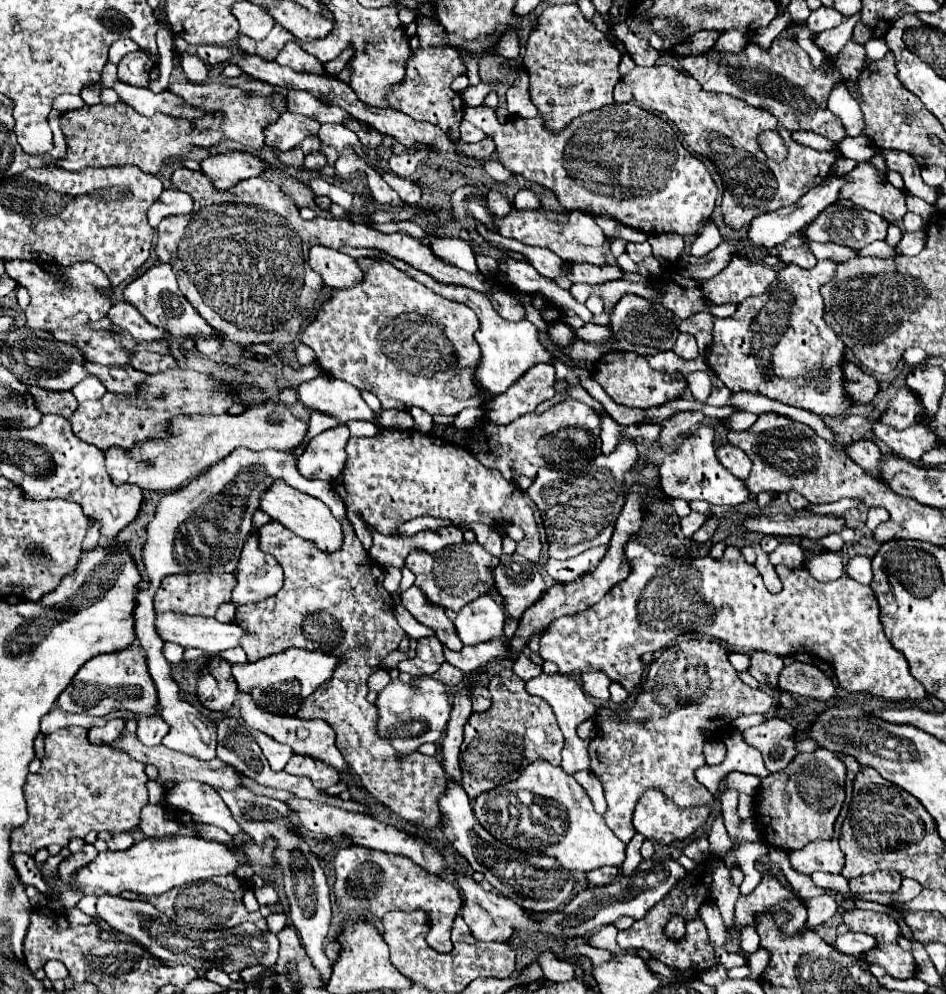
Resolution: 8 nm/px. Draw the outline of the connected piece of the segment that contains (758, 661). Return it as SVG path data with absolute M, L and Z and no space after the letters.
M755 651L749 655L749 673L759 683L769 685L771 689L777 687L781 669L783 669L783 659L779 655L767 655L763 651Z

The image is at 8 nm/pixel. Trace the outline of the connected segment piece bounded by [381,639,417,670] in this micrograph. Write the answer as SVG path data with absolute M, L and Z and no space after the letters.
M412 639L410 641L410 647L407 649L407 651L401 652L399 649L396 649L395 651L391 652L388 654L382 661L382 667L390 670L395 667L401 662L405 661L405 659L411 659L415 657L416 655L416 646L417 646L417 641Z

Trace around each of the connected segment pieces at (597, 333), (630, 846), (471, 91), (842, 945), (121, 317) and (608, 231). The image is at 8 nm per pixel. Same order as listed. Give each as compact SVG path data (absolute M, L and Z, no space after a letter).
M585 323L581 329L571 329L573 335L587 339L587 341L601 341L607 343L609 339L613 339L613 333L609 331L609 327L605 325L595 325L595 323Z
M635 833L633 839L627 843L627 857L625 857L623 865L621 865L623 875L629 875L629 873L643 861L643 857L641 857L641 853L639 853L639 847L641 847L643 841L645 841L645 837L643 837L641 833Z
M479 83L479 85L467 87L467 89L461 93L461 97L463 97L465 107L477 107L477 105L483 103L483 99L485 99L487 93L489 93L489 87L483 85L483 83Z
M845 933L835 939L835 949L839 949L845 955L861 955L865 951L871 951L875 947L875 937L865 933Z
M127 301L115 303L109 309L109 315L107 317L111 319L111 323L115 323L119 329L129 331L139 341L153 341L153 339L159 341L159 339L163 339L167 335L163 329L157 329L151 323L147 323L139 315L139 311L135 311L135 307L131 307Z
M603 215L603 217L593 217L595 219L595 223L603 229L603 233L605 233L605 237L613 237L615 235L615 231L617 231L617 227L619 227L619 223L615 221L615 219L611 219L611 217L607 217L607 215Z

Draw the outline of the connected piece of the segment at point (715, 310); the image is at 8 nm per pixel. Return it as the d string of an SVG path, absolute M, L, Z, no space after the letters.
M723 303L723 305L709 305L709 313L713 317L729 317L735 313L735 305L733 303Z

